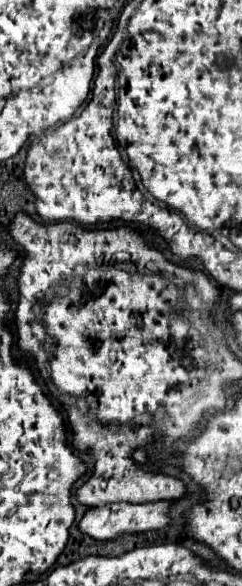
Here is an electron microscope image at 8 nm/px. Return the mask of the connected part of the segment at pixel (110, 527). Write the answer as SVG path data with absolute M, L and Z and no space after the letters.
M170 502L106 504L88 510L80 520L80 530L96 540L110 540L118 534L156 530L168 524L168 508Z

